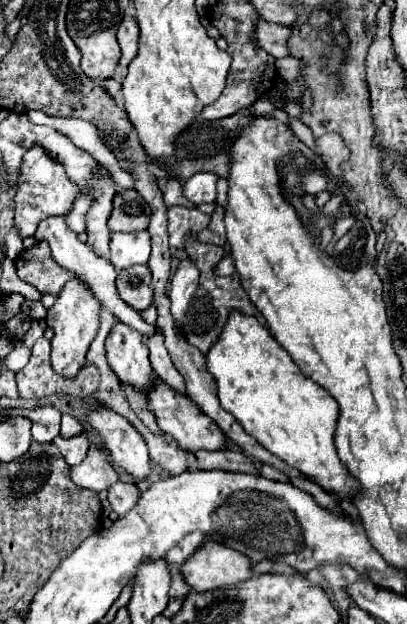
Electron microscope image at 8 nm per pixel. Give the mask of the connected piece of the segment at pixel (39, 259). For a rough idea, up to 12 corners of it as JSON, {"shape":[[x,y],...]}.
{"shape":[[48,241],[16,257],[18,277],[58,297],[72,273],[52,261]]}

